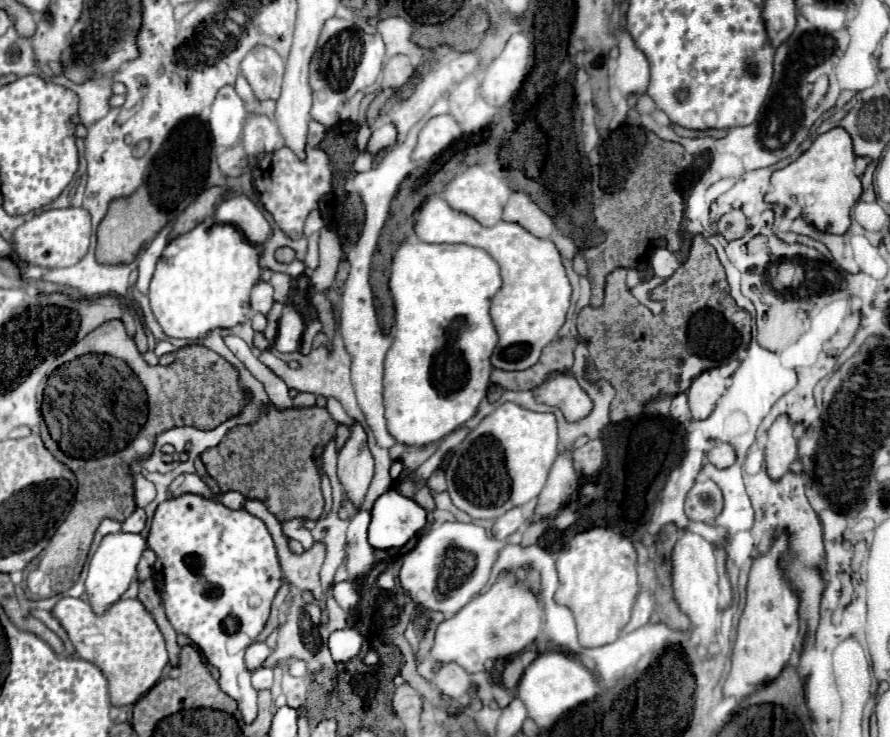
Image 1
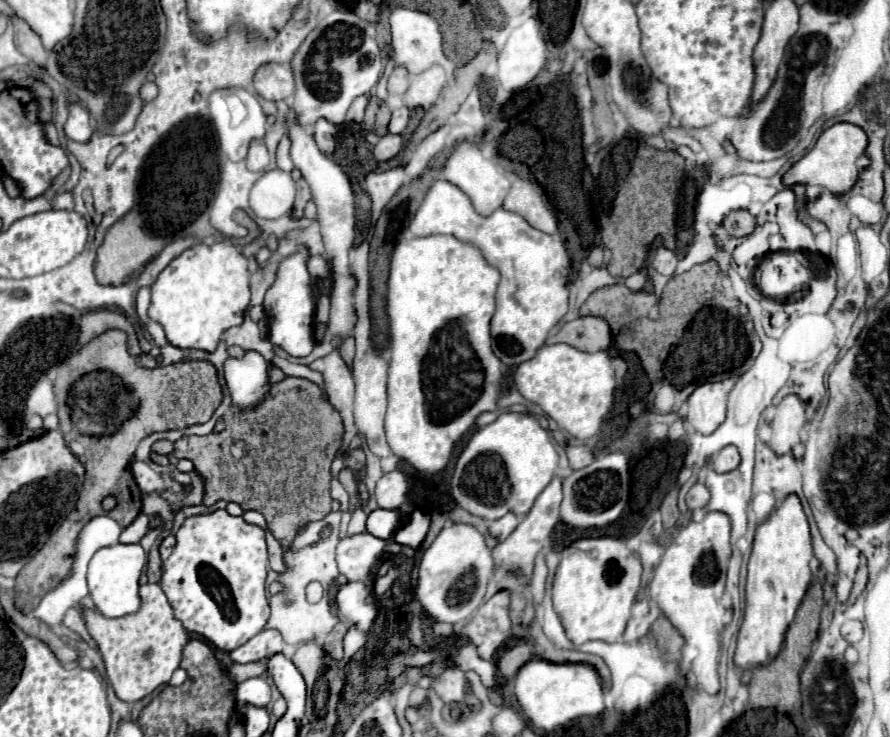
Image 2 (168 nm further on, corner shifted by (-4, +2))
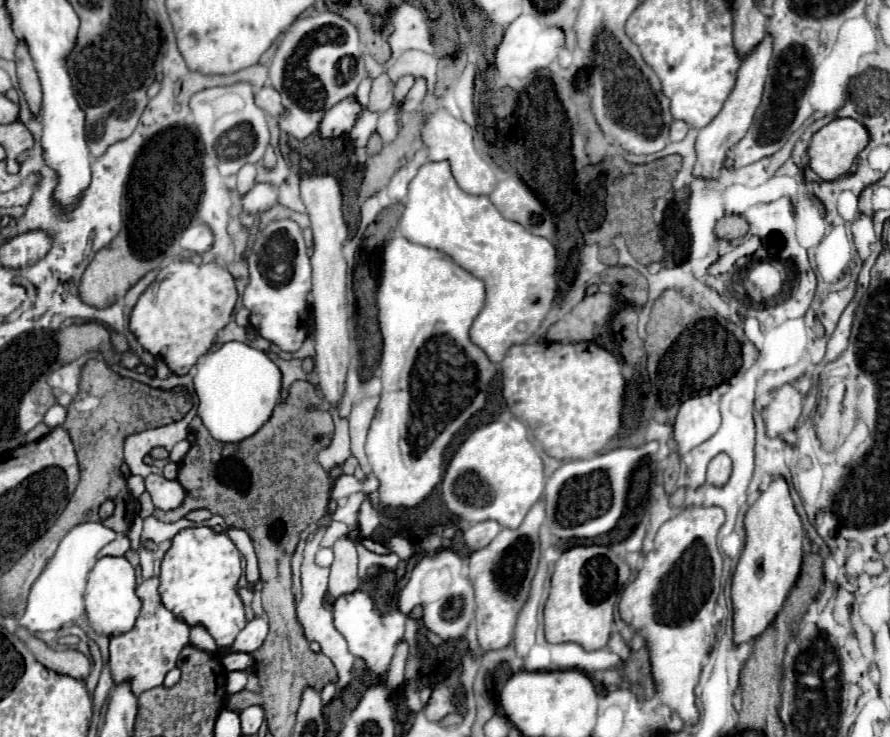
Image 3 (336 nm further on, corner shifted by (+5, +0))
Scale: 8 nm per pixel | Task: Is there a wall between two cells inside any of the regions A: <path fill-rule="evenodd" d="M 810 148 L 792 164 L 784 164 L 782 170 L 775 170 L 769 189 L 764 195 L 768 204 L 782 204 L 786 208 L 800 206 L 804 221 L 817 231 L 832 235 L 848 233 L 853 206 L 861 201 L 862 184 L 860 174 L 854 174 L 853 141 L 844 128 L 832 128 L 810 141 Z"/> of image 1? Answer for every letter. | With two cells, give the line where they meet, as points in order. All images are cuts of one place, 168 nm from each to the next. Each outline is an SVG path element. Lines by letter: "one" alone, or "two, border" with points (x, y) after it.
A: one

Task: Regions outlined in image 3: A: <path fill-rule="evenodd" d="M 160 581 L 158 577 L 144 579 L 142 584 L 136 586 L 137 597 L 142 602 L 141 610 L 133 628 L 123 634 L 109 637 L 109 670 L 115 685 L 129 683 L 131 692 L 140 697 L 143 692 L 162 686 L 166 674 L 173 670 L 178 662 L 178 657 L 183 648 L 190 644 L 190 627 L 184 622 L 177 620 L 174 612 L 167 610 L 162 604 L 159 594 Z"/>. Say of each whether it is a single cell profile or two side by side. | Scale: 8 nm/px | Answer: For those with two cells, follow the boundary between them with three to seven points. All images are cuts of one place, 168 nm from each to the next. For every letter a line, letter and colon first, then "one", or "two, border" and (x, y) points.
A: one

